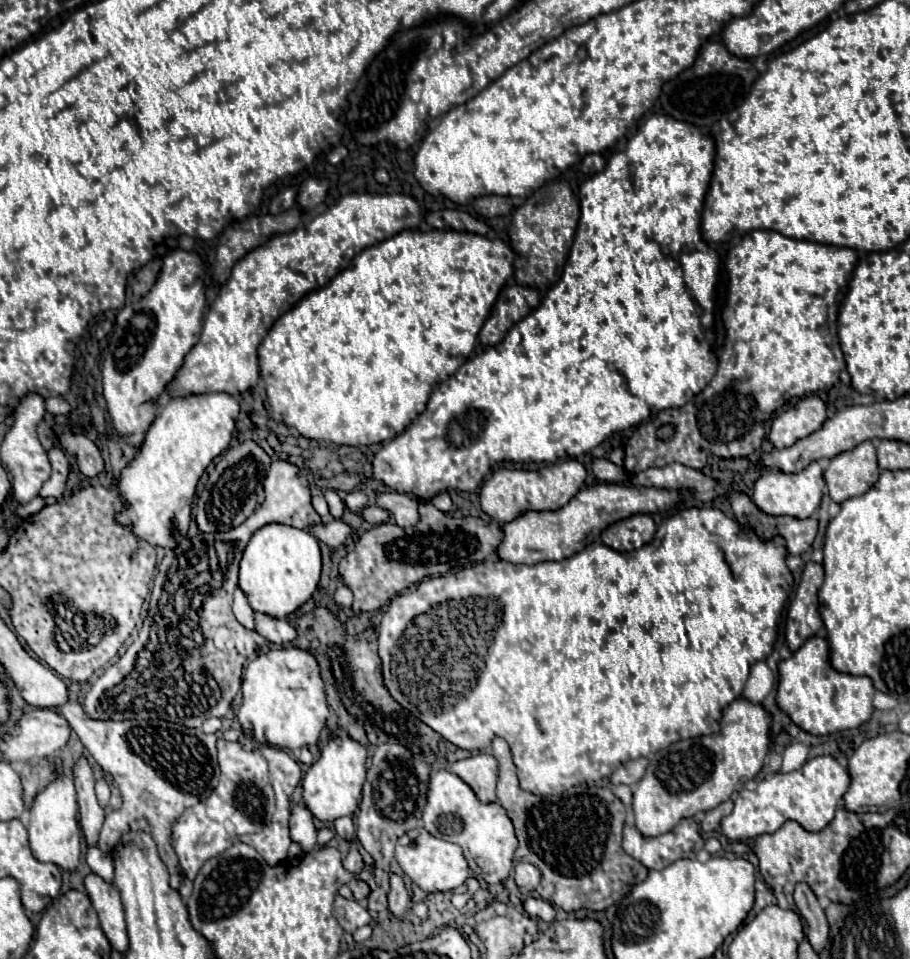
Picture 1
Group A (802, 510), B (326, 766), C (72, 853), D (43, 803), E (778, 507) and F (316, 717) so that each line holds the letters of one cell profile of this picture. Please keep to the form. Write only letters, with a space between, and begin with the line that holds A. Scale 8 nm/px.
A E
B
C D
F

